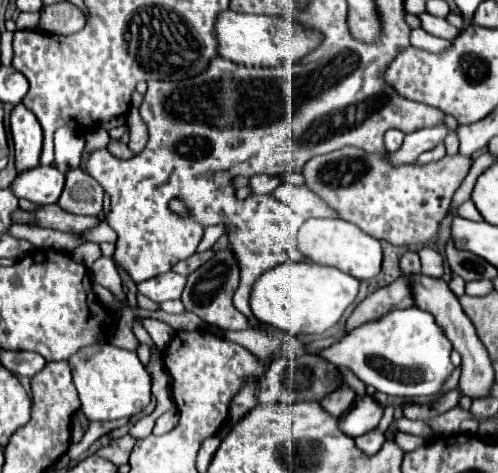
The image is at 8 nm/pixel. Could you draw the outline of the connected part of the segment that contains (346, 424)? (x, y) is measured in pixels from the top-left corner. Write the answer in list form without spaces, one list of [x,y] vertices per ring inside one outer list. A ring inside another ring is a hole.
[[[358,395],[354,407],[340,417],[340,429],[350,435],[358,437],[366,431],[372,431],[382,419],[384,407],[370,395]]]

